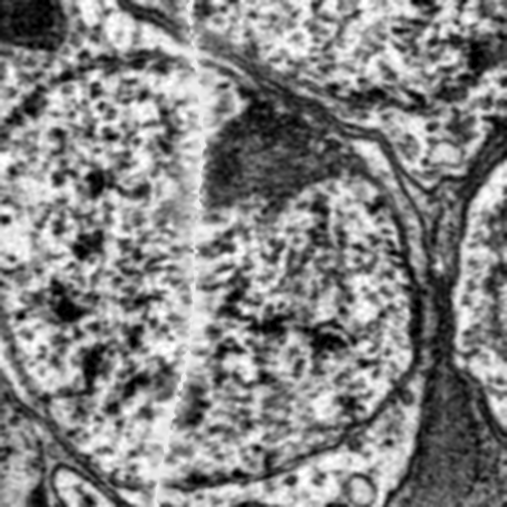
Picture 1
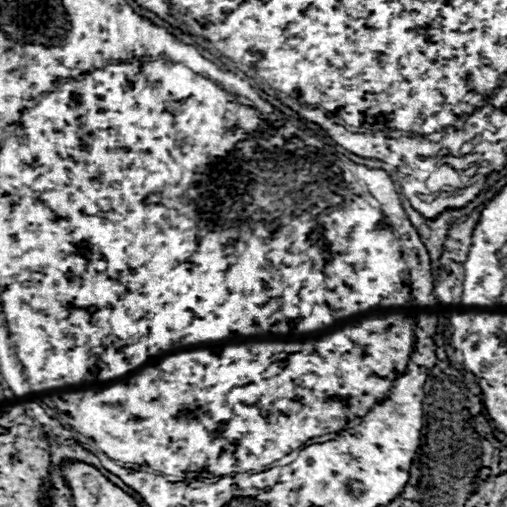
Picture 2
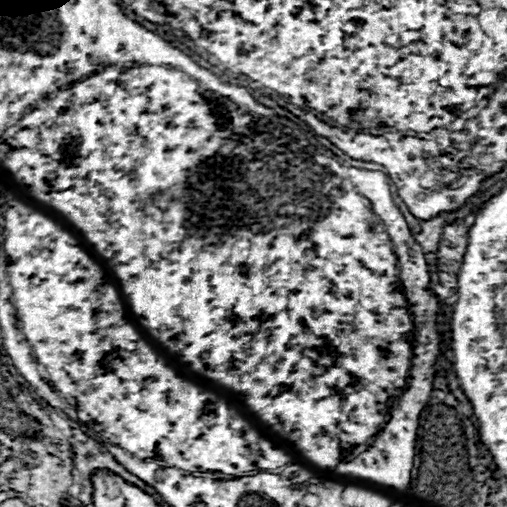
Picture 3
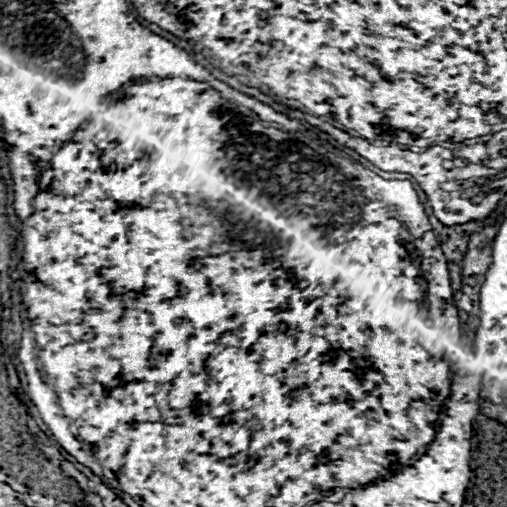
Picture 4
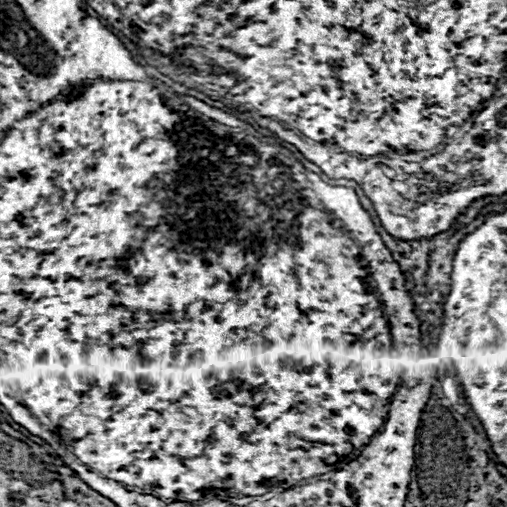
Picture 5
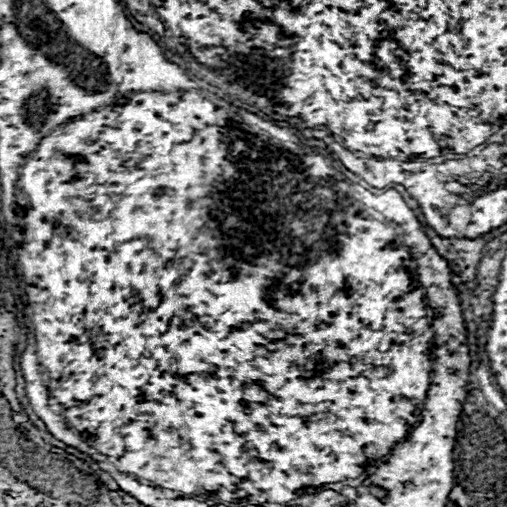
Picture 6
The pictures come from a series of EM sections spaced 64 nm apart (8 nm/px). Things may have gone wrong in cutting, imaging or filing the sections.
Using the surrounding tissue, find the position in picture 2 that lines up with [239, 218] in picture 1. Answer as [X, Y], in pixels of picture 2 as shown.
[241, 242]

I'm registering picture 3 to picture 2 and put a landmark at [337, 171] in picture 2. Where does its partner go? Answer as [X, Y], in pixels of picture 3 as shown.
[329, 167]

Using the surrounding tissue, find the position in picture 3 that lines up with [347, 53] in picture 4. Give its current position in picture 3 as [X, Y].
[325, 45]

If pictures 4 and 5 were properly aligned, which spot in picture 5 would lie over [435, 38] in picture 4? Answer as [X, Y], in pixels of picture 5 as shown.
[379, 40]

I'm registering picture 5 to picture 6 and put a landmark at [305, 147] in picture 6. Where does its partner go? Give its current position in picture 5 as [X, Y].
[259, 139]

